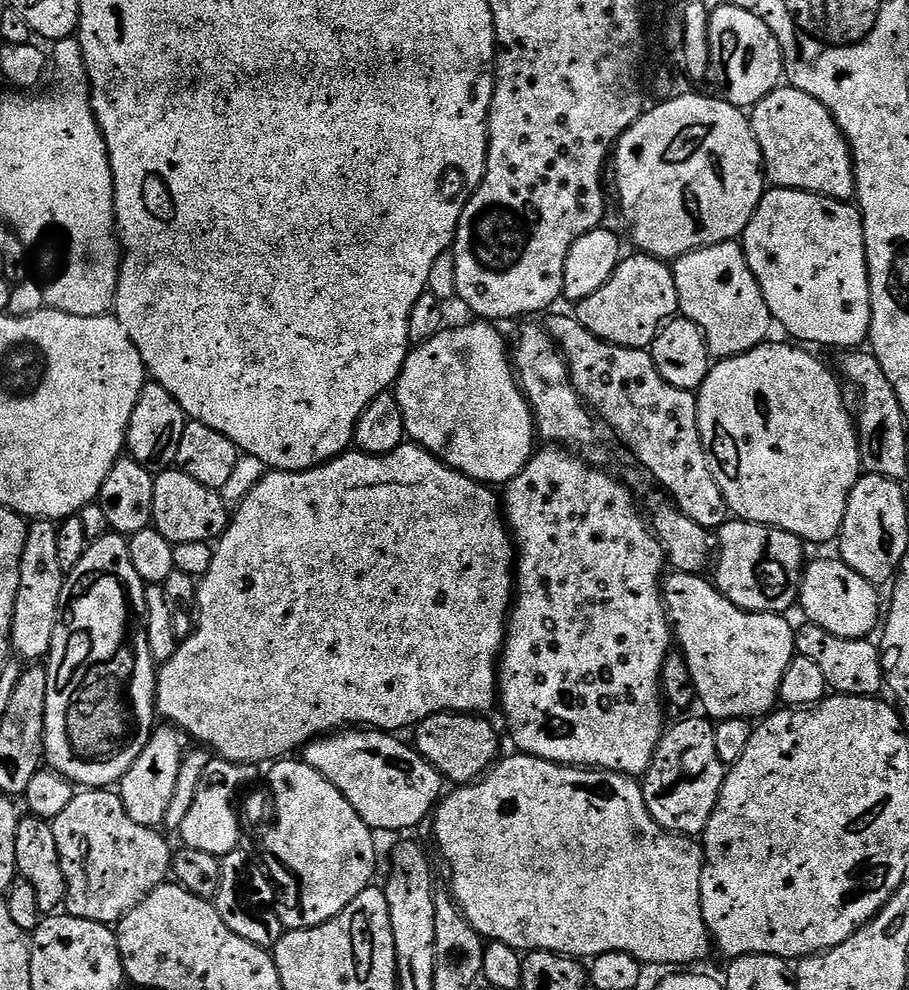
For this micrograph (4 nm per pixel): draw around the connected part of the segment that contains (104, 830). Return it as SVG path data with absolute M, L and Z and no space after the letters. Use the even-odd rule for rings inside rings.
M106 788L77 791L70 806L50 823L66 878L67 915L115 925L125 912L138 906L169 879L173 845L164 841L163 831L138 826L126 814L119 791Z

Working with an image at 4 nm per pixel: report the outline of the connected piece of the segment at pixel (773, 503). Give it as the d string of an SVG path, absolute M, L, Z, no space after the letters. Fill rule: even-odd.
M765 342L749 352L737 356L725 356L717 359L709 367L706 378L698 390L696 405L698 406L698 430L706 450L706 458L710 462L710 470L726 498L731 515L741 520L749 520L755 524L768 524L771 528L781 528L790 534L799 536L801 540L812 544L828 544L839 537L842 522L846 518L846 506L854 486L860 481L862 465L860 463L860 434L853 413L848 412L848 404L844 401L845 389L842 380L835 371L832 372L815 356L815 351L805 350L800 346L788 344L772 344Z

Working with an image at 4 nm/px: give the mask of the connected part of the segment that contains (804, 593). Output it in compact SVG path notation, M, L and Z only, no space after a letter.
M839 558L833 560L807 561L804 581L800 587L799 611L804 611L803 619L809 624L822 626L838 638L867 640L882 624L882 604L877 585L872 584L862 574L854 571L850 565Z

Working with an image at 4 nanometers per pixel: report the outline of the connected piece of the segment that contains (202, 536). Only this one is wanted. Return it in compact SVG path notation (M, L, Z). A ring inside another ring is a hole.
M169 470L159 473L154 482L152 524L171 544L182 542L215 542L228 529L230 508L217 489L202 486L186 473Z

